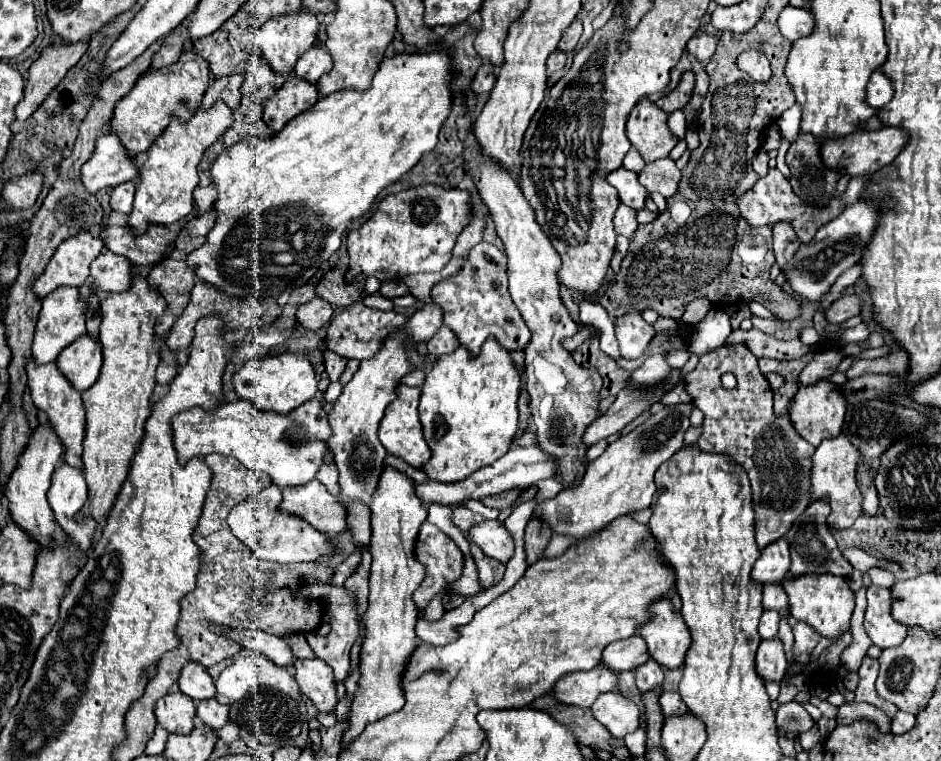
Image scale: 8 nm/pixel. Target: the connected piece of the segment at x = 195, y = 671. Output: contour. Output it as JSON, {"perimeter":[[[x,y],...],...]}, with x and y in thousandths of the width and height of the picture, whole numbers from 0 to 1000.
{"perimeter":[[[199,871],[190,887],[190,905],[205,921],[218,921],[226,919],[231,905],[226,890],[211,874]]]}

